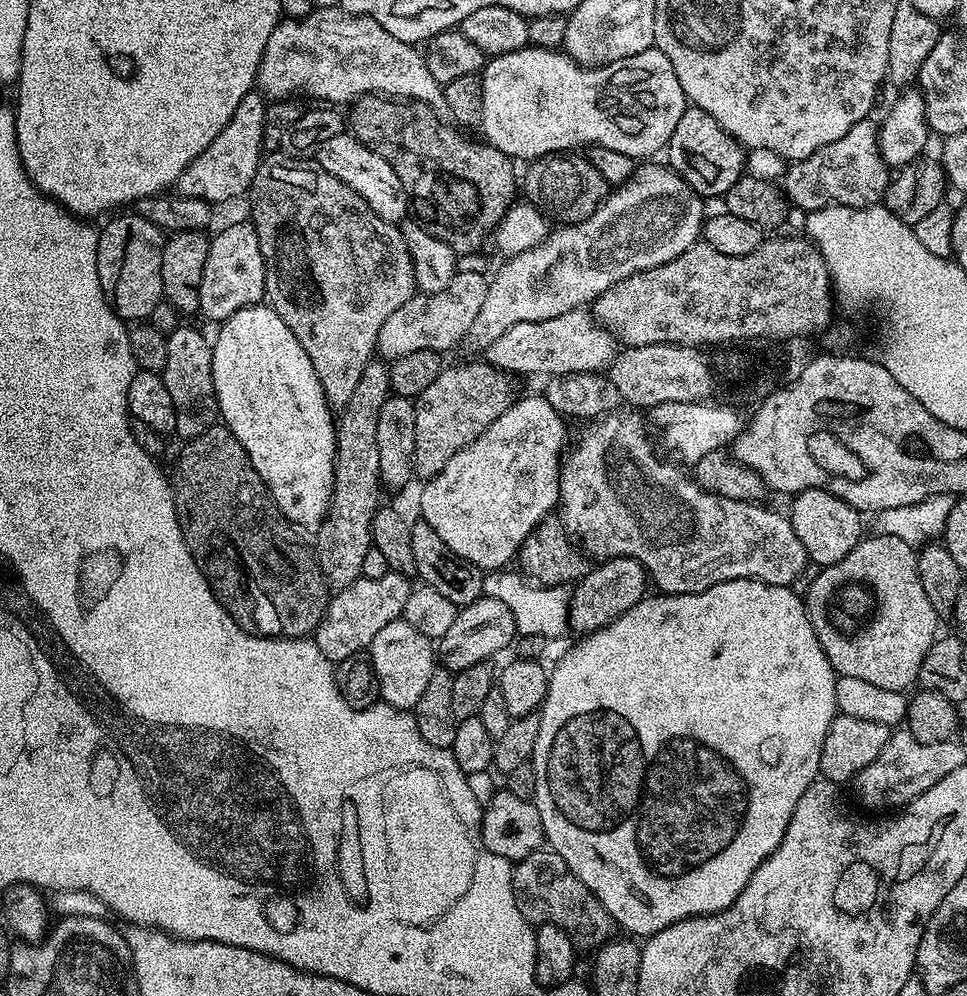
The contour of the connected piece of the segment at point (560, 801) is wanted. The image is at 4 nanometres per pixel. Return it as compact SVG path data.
M723 580L722 583L710 586L704 592L655 594L656 596L648 594L605 628L598 628L594 632L587 633L583 638L577 639L580 641L557 662L556 669L554 667L551 669L548 678L548 692L544 695L544 702L538 709L540 713L538 742L534 742L534 754L530 761L536 779L534 803L542 818L544 839L547 847L559 854L566 862L566 866L570 866L573 874L596 895L598 902L602 902L602 906L606 906L606 910L617 925L621 929L625 928L628 931L625 933L631 934L633 937L647 938L666 930L666 926L677 924L691 916L711 916L714 912L729 908L738 898L738 894L742 894L746 882L750 882L756 867L780 845L782 834L786 834L786 826L794 814L794 806L798 806L798 798L802 798L802 794L806 794L810 782L814 782L820 776L822 742L826 738L826 730L830 730L830 722L838 714L836 707L838 674L830 666L830 662L814 634L803 599L799 595L796 597L792 591L791 587L783 584L767 584L761 580Z

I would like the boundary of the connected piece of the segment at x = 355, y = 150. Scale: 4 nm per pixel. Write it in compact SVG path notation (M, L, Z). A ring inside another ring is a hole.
M341 134L328 139L327 142L322 142L322 146L314 154L314 160L322 170L326 170L330 174L334 174L334 178L346 182L346 186L350 186L350 190L354 190L354 194L363 198L370 206L370 210L374 210L374 214L378 214L378 218L399 225L400 219L404 215L406 217L409 215L408 196L404 193L404 187L398 174L394 174L394 166L390 166L390 162L386 162L386 158L382 158L382 154L370 150L367 144L357 140L355 136Z

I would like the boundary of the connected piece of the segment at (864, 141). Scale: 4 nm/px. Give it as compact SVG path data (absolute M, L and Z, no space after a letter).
M871 119L858 122L830 146L814 150L804 160L789 163L782 191L793 205L805 213L840 204L843 208L870 208L879 205L890 183L890 169L880 157L880 133Z

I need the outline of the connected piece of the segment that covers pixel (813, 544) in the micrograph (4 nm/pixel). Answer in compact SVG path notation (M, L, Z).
M811 488L795 493L791 500L790 519L794 526L794 534L798 534L798 542L806 546L806 554L813 565L827 566L834 562L842 562L842 558L846 558L846 554L850 554L850 550L854 550L854 546L860 543L861 513L842 502L842 498L821 488Z

